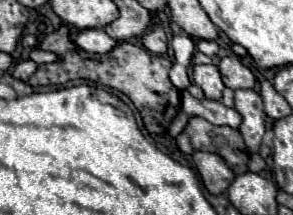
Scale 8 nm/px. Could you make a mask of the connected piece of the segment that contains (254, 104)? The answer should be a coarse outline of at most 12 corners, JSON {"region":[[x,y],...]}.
{"region":[[235,90],[239,132],[251,152],[265,134],[265,110],[257,90]]}

